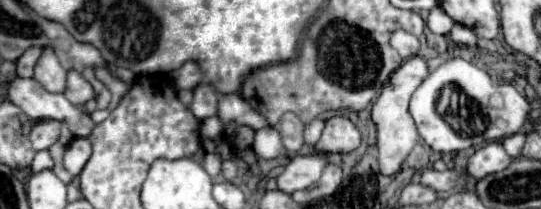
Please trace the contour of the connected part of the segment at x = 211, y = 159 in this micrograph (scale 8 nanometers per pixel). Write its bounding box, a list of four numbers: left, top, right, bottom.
[204,153,222,177]

